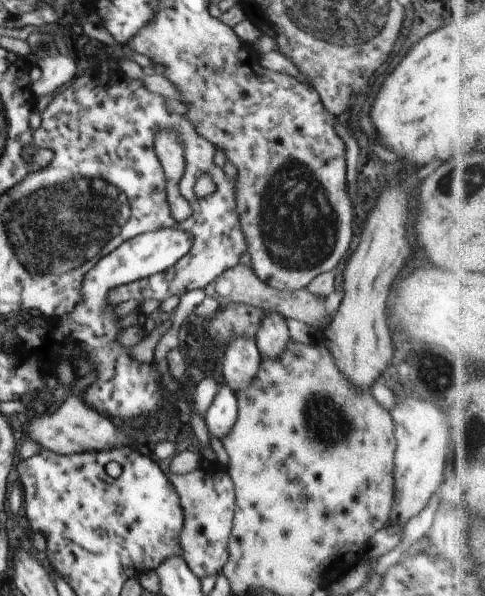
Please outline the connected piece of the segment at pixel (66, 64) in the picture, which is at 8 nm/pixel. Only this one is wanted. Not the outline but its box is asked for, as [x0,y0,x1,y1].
[32,56,76,98]

